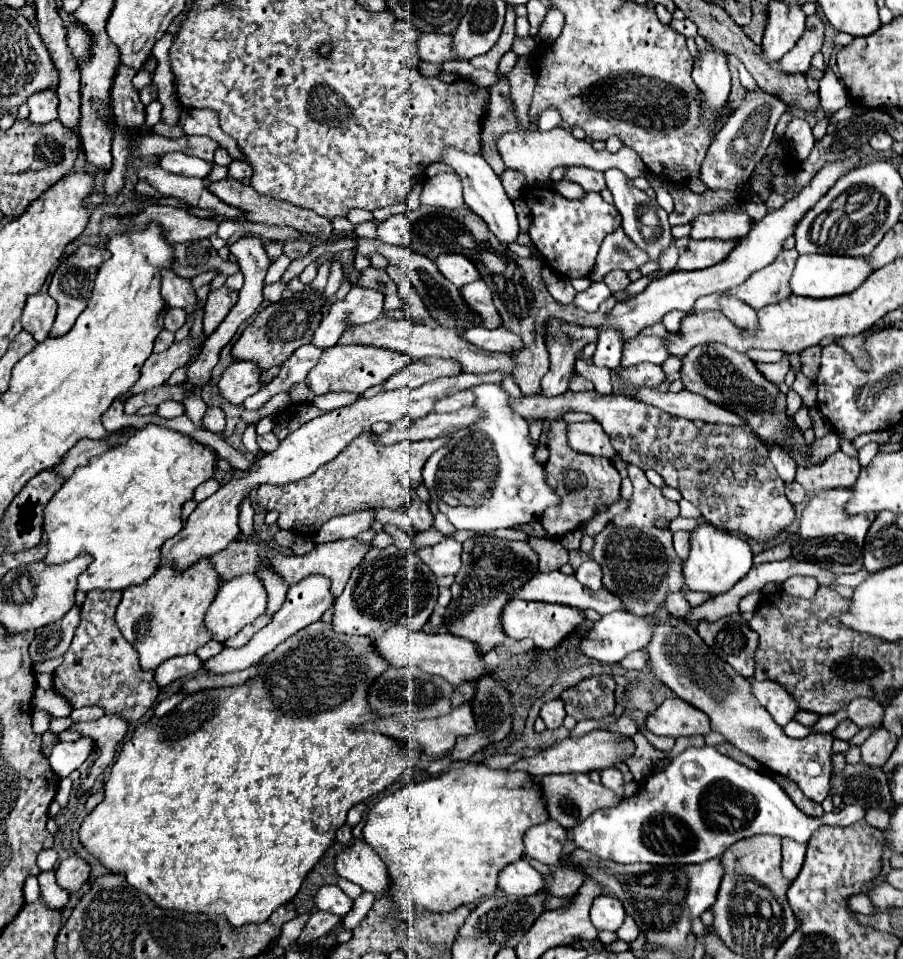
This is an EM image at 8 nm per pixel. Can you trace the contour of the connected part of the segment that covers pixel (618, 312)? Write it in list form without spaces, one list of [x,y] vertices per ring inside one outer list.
[[[855,154],[851,158],[845,160],[837,160],[833,164],[827,164],[813,180],[807,188],[803,188],[803,192],[799,192],[799,196],[795,200],[785,202],[783,208],[769,212],[761,222],[755,224],[755,228],[749,230],[749,234],[745,238],[739,240],[739,244],[735,246],[735,250],[719,264],[703,268],[703,270],[693,270],[693,272],[675,272],[675,274],[667,274],[659,280],[653,280],[643,292],[635,294],[633,298],[629,298],[627,302],[617,302],[615,308],[609,312],[609,316],[605,318],[605,322],[599,328],[615,328],[621,330],[623,340],[631,340],[635,338],[643,328],[653,326],[657,322],[661,322],[661,318],[667,312],[679,310],[679,312],[691,312],[693,304],[697,302],[697,298],[707,296],[707,294],[717,294],[717,292],[727,292],[739,284],[743,284],[755,270],[765,268],[767,264],[771,264],[777,254],[783,250],[781,244],[787,236],[793,236],[797,222],[817,204],[817,200],[849,170],[857,168],[861,164],[861,158]]]

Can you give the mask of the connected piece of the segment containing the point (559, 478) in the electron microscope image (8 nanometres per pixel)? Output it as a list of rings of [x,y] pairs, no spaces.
[[[563,420],[553,422],[547,436],[549,436],[549,454],[551,454],[545,464],[547,482],[551,484],[551,488],[555,488],[561,494],[563,504],[549,508],[549,512],[543,514],[541,522],[553,538],[561,538],[563,534],[573,532],[581,524],[591,520],[601,506],[609,508],[613,502],[619,500],[621,476],[615,470],[615,466],[611,464],[611,460],[601,458],[601,456],[573,452],[567,444],[567,424]]]

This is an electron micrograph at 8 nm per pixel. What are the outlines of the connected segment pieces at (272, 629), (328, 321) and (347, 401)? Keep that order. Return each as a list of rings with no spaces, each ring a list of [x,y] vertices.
[[[319,574],[305,576],[297,584],[291,584],[289,586],[289,592],[287,592],[287,598],[285,598],[281,610],[273,616],[273,620],[265,628],[261,628],[243,648],[235,648],[235,650],[223,648],[223,652],[219,656],[215,656],[209,662],[205,662],[207,672],[213,672],[213,674],[229,674],[229,672],[239,672],[239,670],[245,670],[245,668],[257,664],[265,654],[269,654],[271,650],[275,650],[277,644],[281,644],[283,640],[287,640],[295,632],[299,632],[307,624],[319,620],[331,606],[333,606],[331,580],[325,578],[325,576],[319,576]]]
[[[353,286],[345,300],[335,302],[327,316],[323,318],[321,326],[317,328],[313,342],[323,348],[335,346],[341,334],[357,324],[367,324],[375,318],[379,318],[383,312],[383,294],[371,288],[359,288]]]
[[[327,392],[321,396],[315,396],[313,402],[319,410],[335,410],[335,408],[343,408],[343,406],[351,406],[359,396],[357,394],[349,394],[349,392]]]

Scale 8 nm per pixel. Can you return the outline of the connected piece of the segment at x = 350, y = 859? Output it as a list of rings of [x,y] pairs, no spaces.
[[[355,840],[353,846],[337,856],[335,868],[341,878],[347,878],[349,882],[359,884],[363,890],[377,896],[387,894],[391,888],[387,866],[377,856],[377,852],[361,840]]]

